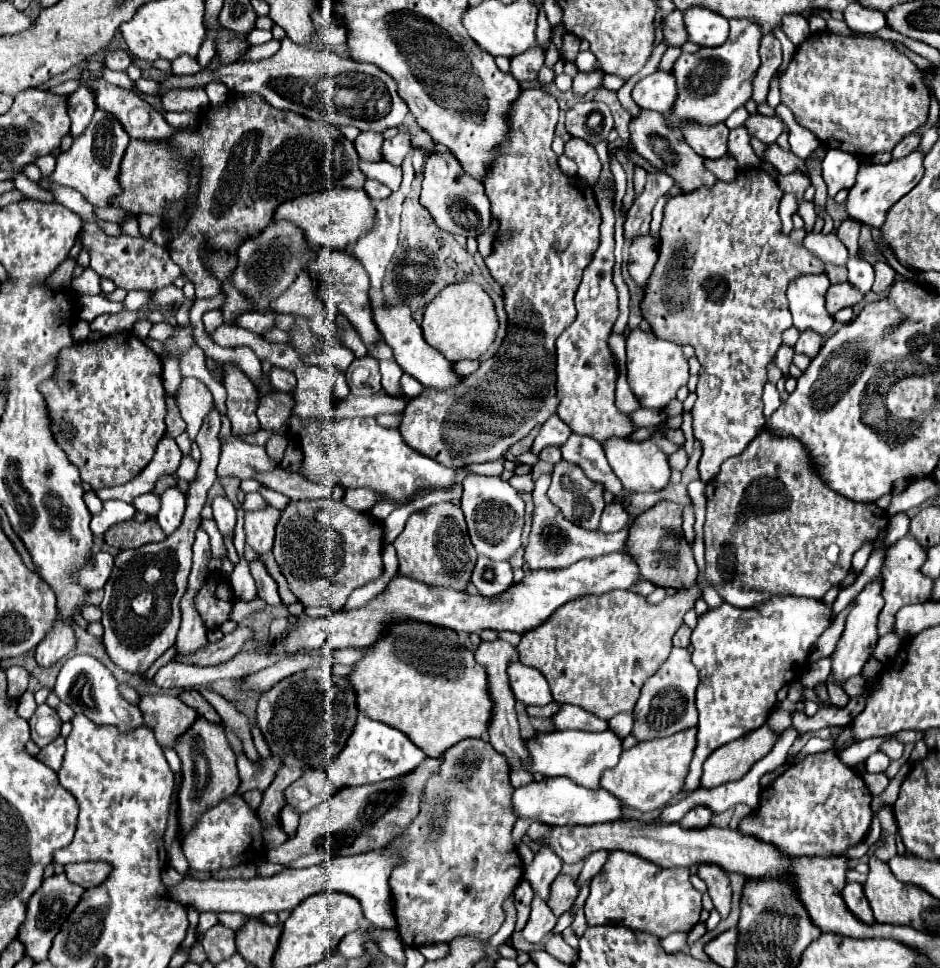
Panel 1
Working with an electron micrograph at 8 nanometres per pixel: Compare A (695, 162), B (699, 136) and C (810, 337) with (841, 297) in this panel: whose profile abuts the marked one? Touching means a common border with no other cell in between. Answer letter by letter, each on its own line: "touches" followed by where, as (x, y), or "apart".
A: apart
B: apart
C: apart

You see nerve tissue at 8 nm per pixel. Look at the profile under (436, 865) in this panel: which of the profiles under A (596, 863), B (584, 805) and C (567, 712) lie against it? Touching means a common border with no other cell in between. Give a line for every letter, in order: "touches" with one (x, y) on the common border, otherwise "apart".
A: apart
B: touches (509, 804)
C: apart

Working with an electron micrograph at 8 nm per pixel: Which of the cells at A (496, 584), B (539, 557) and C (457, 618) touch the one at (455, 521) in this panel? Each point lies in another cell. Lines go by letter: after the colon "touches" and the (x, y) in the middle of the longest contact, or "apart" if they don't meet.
A: touches (473, 568)
B: apart
C: touches (430, 583)

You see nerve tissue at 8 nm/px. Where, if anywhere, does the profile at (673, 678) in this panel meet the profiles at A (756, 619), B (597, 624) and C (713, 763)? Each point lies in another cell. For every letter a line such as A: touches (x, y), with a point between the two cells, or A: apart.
A: touches (696, 688)
B: touches (650, 677)
C: apart

